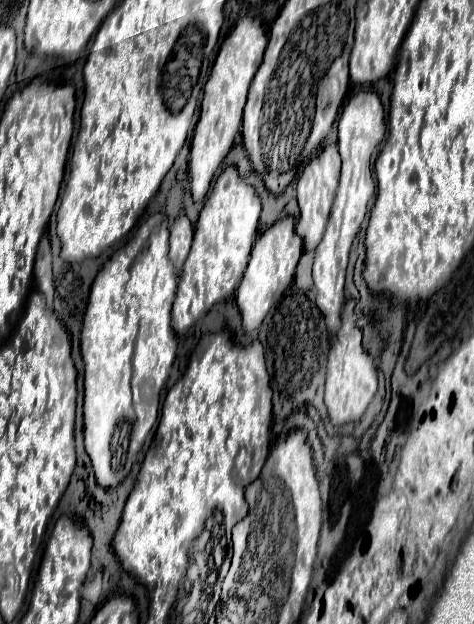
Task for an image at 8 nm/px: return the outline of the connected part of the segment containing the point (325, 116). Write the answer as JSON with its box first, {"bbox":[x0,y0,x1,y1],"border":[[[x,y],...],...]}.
{"bbox":[303,33,353,157],"border":[[[347,33],[347,43],[343,53],[339,55],[339,59],[335,59],[335,63],[331,63],[327,75],[319,81],[319,91],[317,91],[317,111],[315,111],[315,119],[313,119],[313,129],[311,135],[305,143],[303,149],[303,157],[311,157],[323,143],[323,139],[327,137],[327,133],[331,131],[339,107],[343,105],[343,97],[347,93],[347,85],[349,85],[349,51],[351,51],[351,43],[353,43],[353,33]]]}

